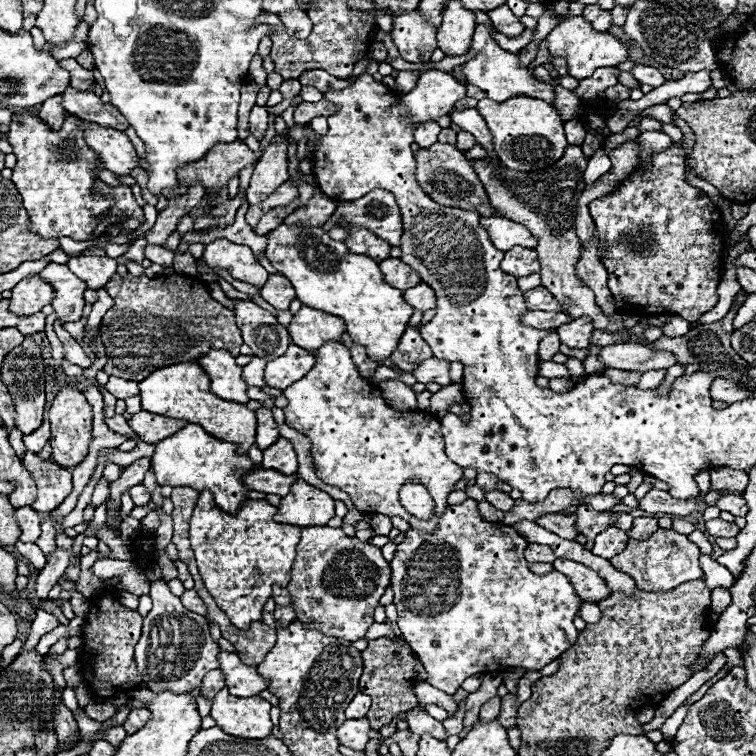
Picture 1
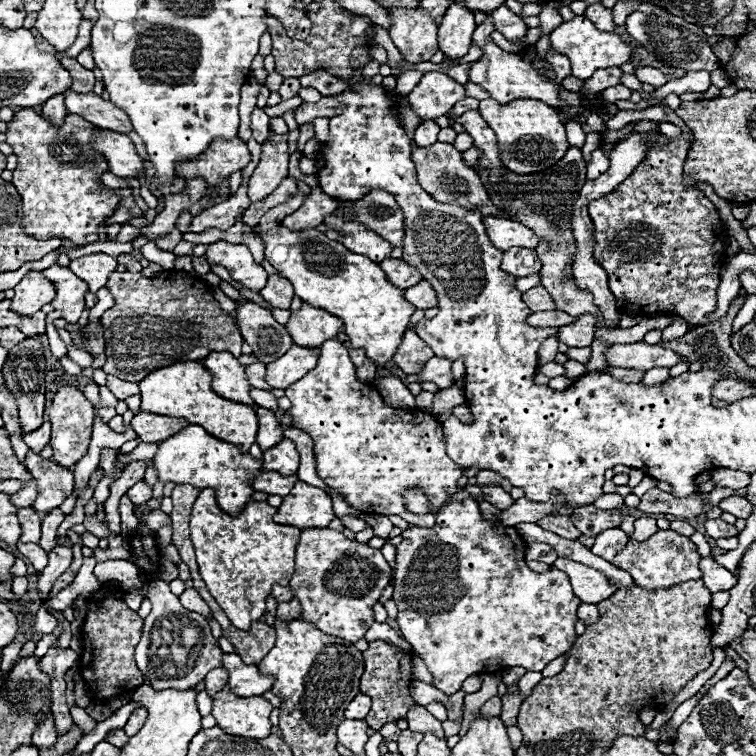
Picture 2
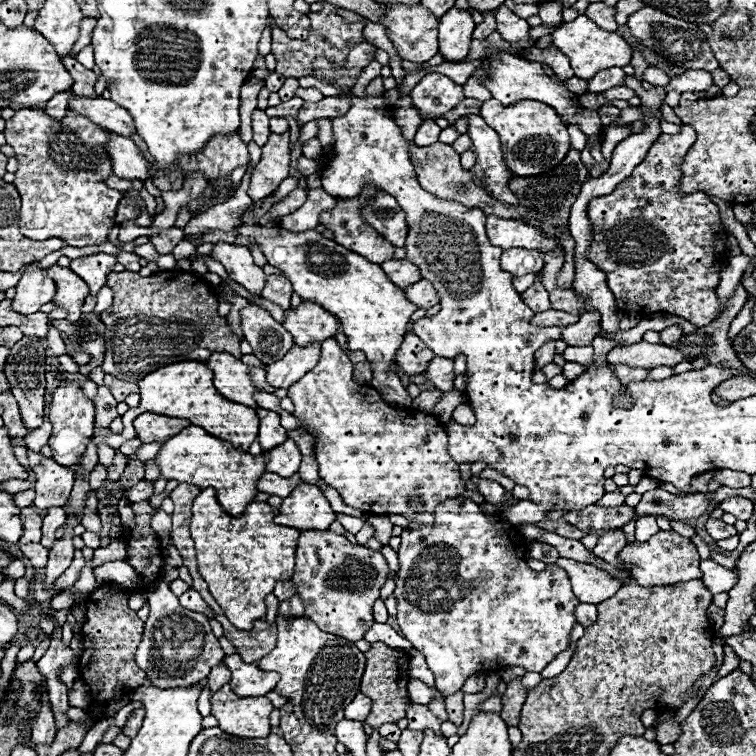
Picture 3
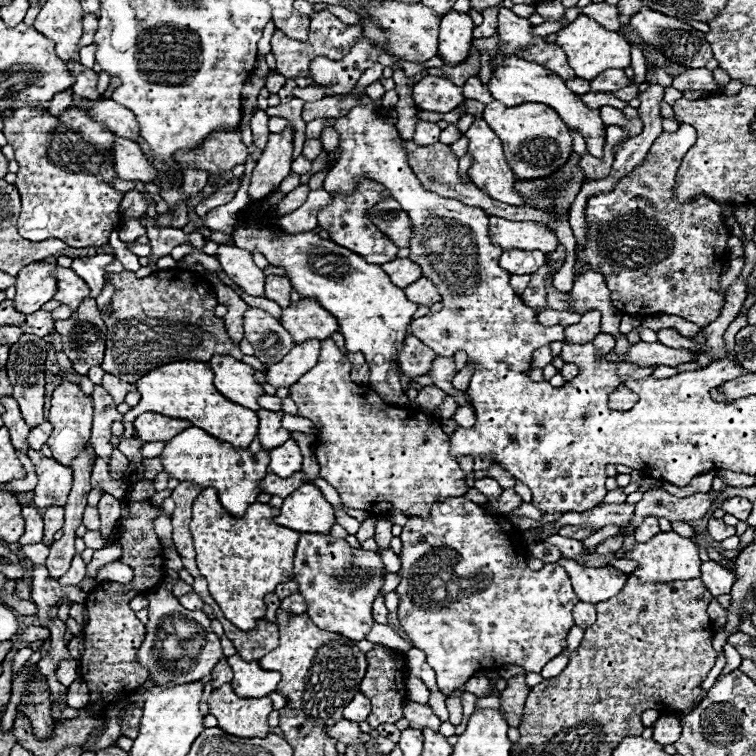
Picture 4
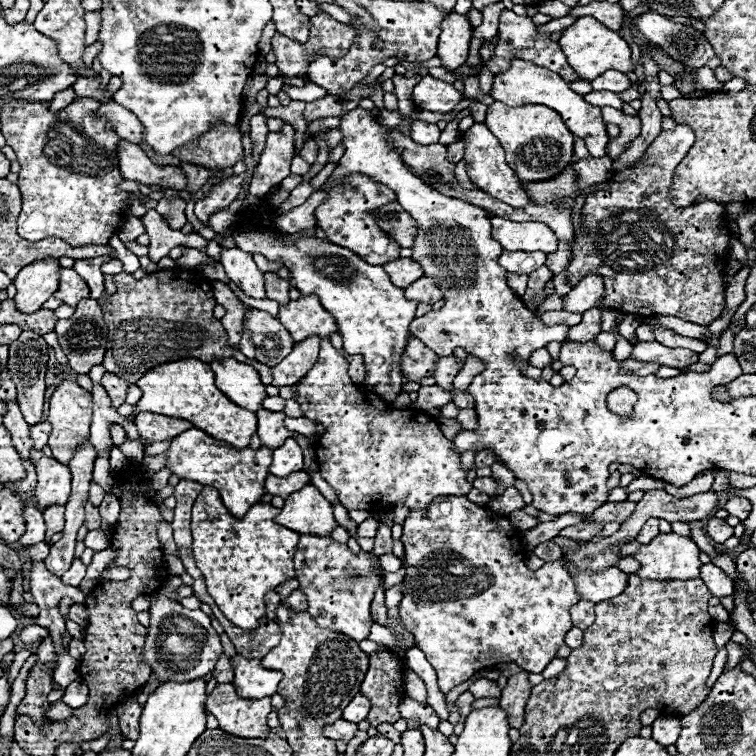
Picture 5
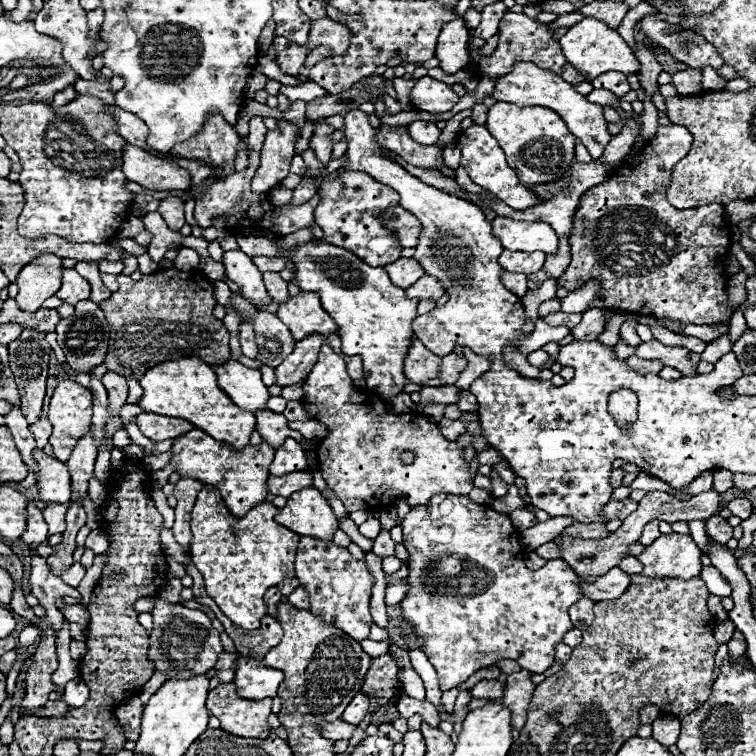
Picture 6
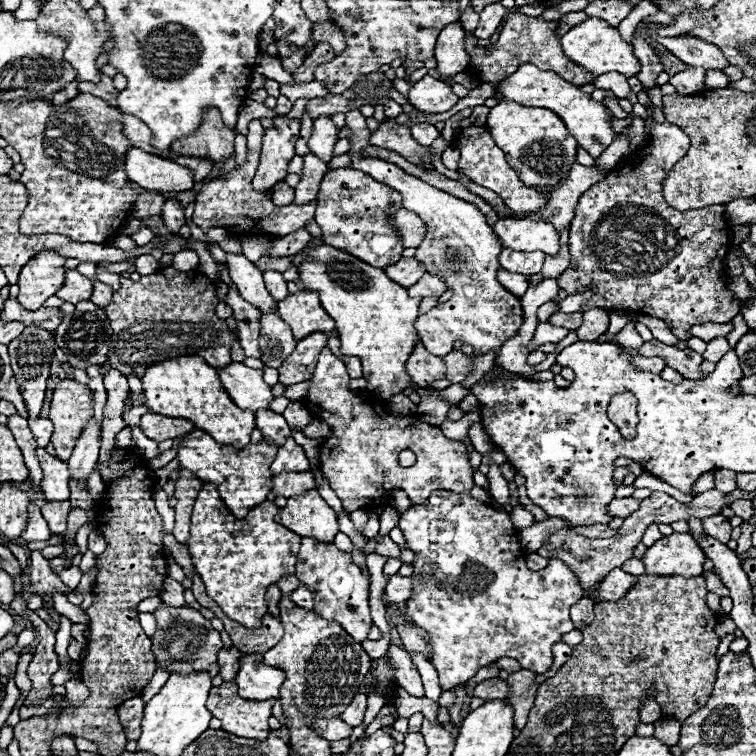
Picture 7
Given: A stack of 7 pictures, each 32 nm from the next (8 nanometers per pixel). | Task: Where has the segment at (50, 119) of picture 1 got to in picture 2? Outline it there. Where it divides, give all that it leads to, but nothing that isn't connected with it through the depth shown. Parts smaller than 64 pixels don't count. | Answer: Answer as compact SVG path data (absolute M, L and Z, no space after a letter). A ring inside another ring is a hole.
M56 94L48 102L42 104L42 116L48 118L54 126L60 126L64 122L64 116L66 114L68 112L64 108L64 94Z

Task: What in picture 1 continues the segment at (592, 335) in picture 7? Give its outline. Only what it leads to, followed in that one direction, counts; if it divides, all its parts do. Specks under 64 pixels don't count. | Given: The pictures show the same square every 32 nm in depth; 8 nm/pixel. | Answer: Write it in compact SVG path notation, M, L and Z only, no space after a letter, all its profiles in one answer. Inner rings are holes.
M576 318L568 324L562 324L558 328L562 344L568 348L590 348L590 338L592 338L594 326L590 324L590 318Z

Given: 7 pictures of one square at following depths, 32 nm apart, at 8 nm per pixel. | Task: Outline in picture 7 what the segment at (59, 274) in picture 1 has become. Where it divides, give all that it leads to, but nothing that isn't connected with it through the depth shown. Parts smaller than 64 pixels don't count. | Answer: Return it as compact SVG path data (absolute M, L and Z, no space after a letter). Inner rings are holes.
M66 270L64 286L56 292L58 298L70 304L78 304L80 300L90 300L92 296L92 282L84 276L80 276L76 270Z

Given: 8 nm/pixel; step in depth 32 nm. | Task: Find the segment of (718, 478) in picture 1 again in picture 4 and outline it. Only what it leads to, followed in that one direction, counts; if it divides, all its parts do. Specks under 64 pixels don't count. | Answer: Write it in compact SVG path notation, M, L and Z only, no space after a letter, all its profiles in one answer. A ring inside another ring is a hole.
M719 470L716 472L716 476L722 478L728 486L732 487L750 487L755 483L755 476L737 473L730 470Z

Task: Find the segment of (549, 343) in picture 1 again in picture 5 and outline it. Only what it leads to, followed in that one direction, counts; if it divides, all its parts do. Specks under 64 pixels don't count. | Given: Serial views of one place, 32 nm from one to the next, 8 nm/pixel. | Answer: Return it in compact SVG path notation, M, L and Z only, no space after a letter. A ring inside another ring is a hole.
M540 348L540 350L534 350L534 354L530 356L530 364L536 366L536 368L544 368L552 362L552 356L548 354L546 348Z

